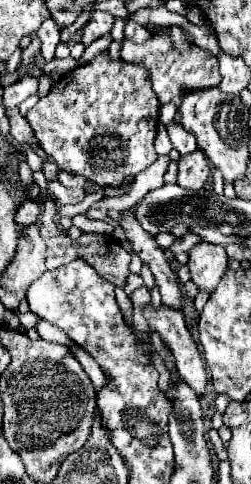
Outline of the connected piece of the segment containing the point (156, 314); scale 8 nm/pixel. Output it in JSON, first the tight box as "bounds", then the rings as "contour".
{"bounds":[144,306,208,396],"contour":[[[146,306],[144,316],[152,328],[160,334],[160,338],[170,346],[178,374],[186,380],[186,384],[202,396],[208,382],[208,372],[204,366],[204,360],[198,352],[198,346],[186,328],[184,316],[180,312],[172,312],[170,308],[160,306],[160,310],[154,310],[152,306]]]}

